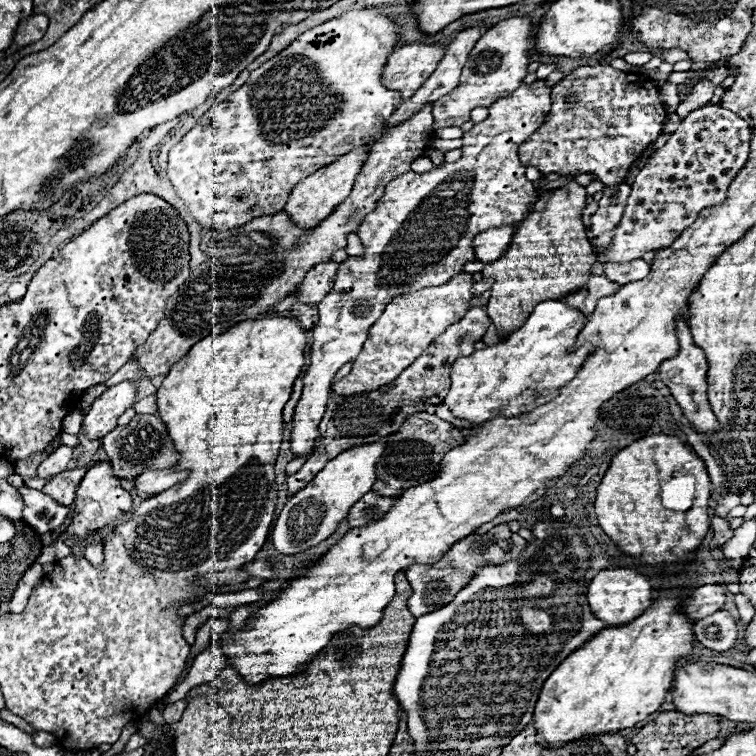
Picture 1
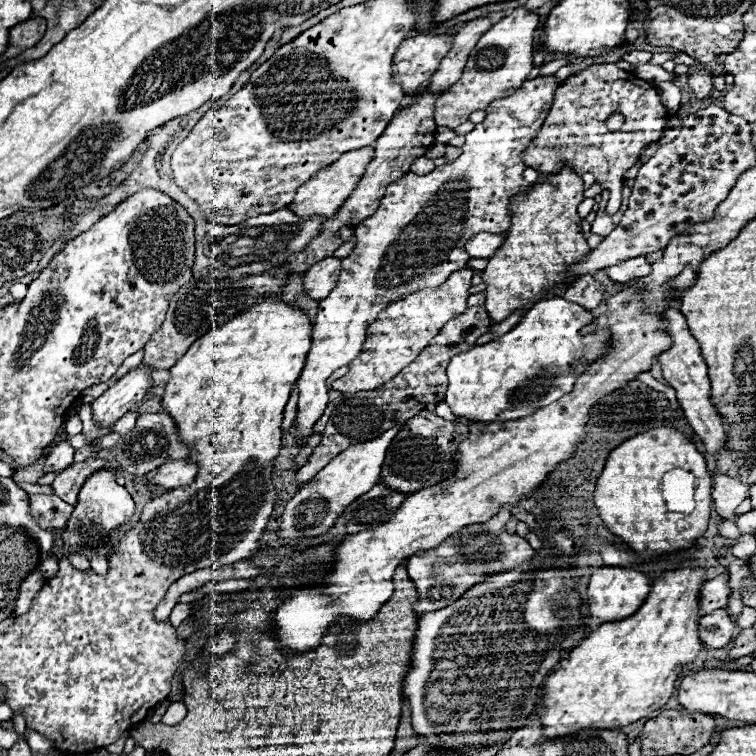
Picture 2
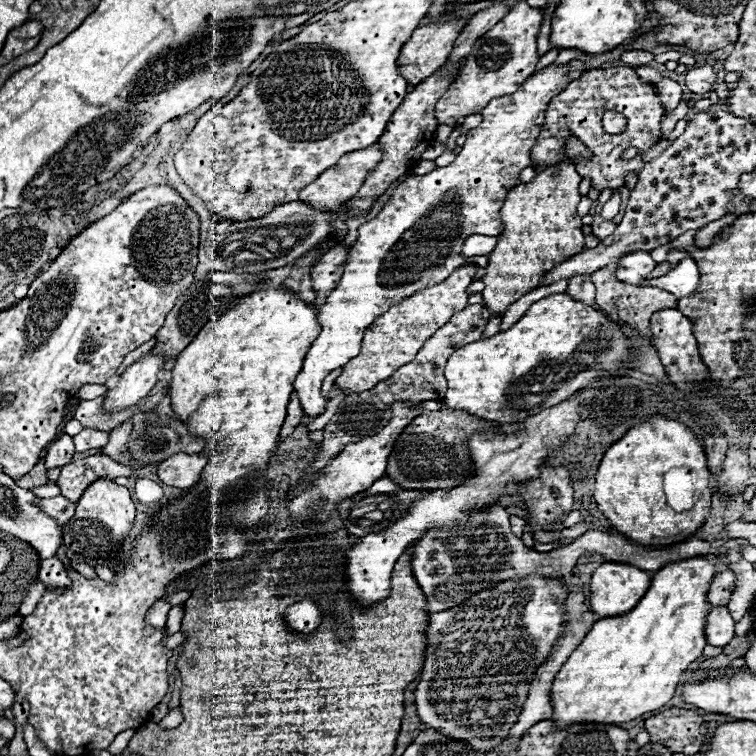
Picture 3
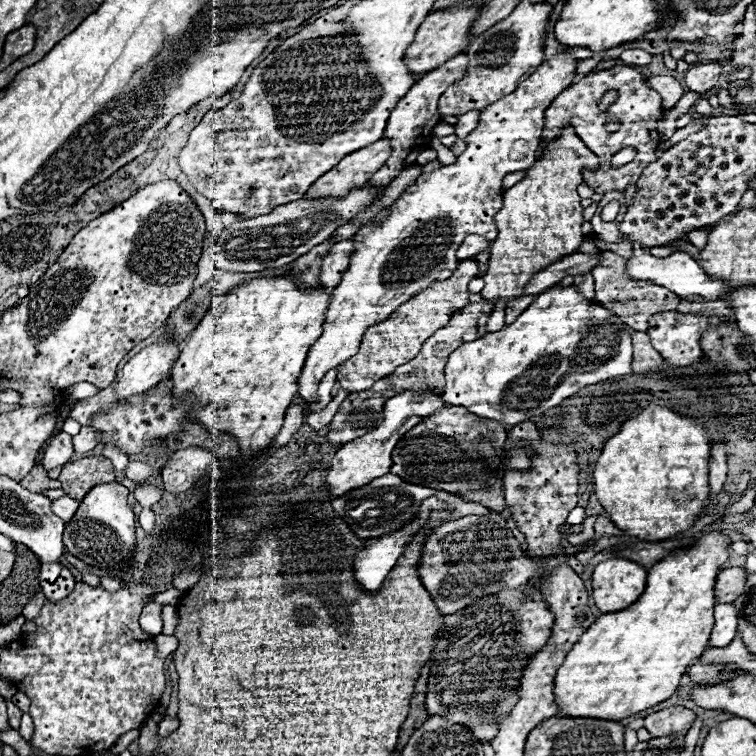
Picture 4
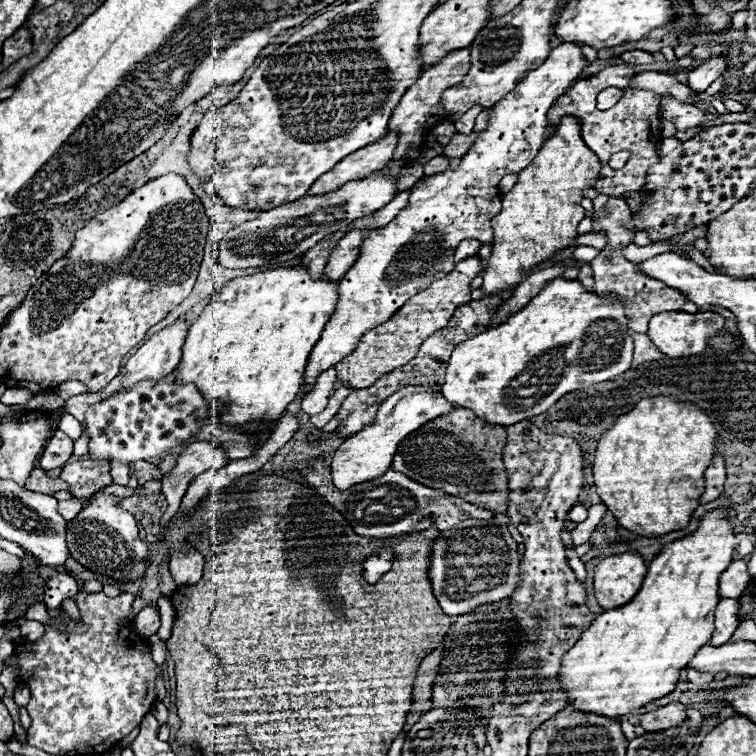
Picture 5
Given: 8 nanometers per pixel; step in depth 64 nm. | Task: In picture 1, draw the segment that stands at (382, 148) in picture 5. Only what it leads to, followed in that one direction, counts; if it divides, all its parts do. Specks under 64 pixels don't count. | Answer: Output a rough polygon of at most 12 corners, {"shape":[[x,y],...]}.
{"shape":[[358,148],[294,186],[284,212],[314,228],[350,194]]}

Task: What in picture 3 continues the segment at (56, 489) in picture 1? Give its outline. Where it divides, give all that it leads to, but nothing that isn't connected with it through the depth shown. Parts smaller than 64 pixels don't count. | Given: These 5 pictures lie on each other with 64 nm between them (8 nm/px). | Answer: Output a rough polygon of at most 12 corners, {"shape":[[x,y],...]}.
{"shape":[[104,454],[64,466],[56,486],[66,500],[78,502],[96,478],[134,476]]}

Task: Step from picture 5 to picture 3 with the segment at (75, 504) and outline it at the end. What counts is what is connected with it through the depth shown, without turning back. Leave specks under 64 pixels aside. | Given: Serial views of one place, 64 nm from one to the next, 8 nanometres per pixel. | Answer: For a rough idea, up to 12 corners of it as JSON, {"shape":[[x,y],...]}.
{"shape":[[40,498],[38,508],[60,526],[74,516],[66,498]]}

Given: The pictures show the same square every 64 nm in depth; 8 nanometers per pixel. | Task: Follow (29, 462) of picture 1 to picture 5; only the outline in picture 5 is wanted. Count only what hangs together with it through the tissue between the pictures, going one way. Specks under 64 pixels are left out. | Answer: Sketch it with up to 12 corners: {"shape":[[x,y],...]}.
{"shape":[[42,468],[32,470],[26,488],[40,494],[68,490],[60,478],[48,478]]}

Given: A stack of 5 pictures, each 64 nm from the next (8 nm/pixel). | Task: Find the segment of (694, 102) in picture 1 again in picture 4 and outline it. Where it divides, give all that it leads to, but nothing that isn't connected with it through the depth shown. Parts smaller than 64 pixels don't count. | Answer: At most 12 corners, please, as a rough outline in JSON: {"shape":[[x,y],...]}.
{"shape":[[698,64],[686,72],[686,86],[704,94],[716,86],[722,66]]}

